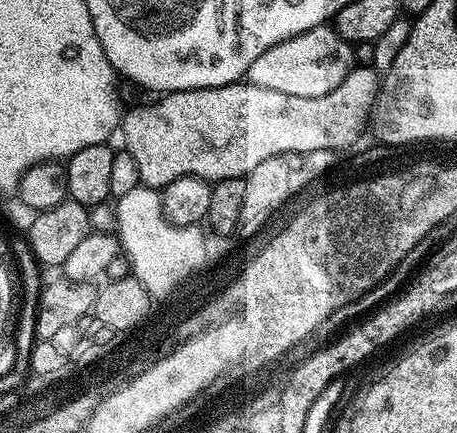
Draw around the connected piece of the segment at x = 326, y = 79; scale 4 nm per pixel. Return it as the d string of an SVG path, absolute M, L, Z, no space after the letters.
M332 26L312 27L279 45L271 45L255 61L251 61L248 82L263 85L263 89L276 89L278 93L291 93L291 97L323 97L331 93L349 76L355 66L355 51Z

